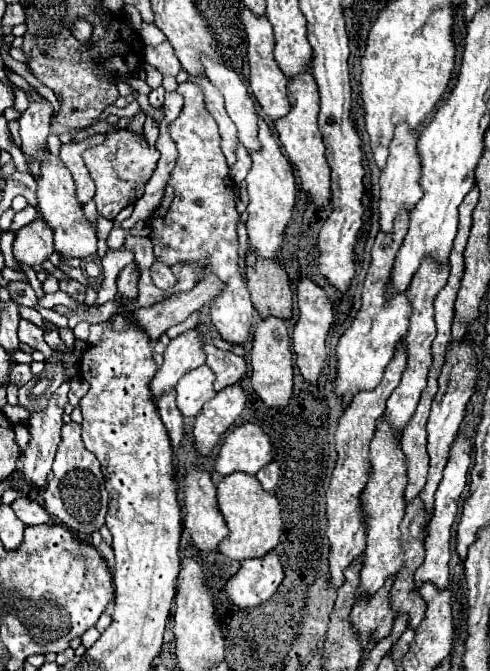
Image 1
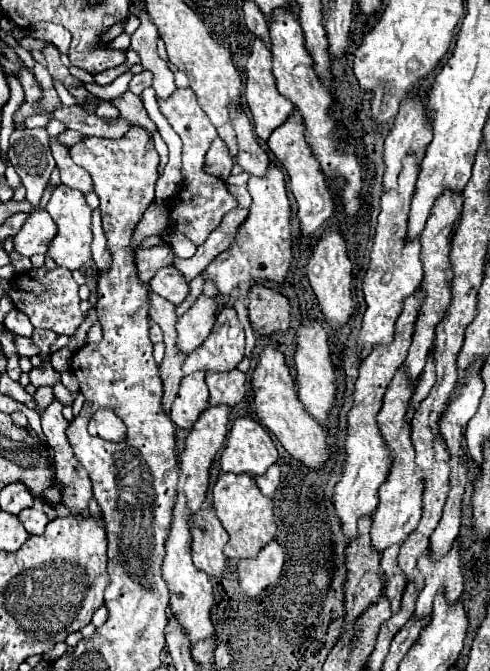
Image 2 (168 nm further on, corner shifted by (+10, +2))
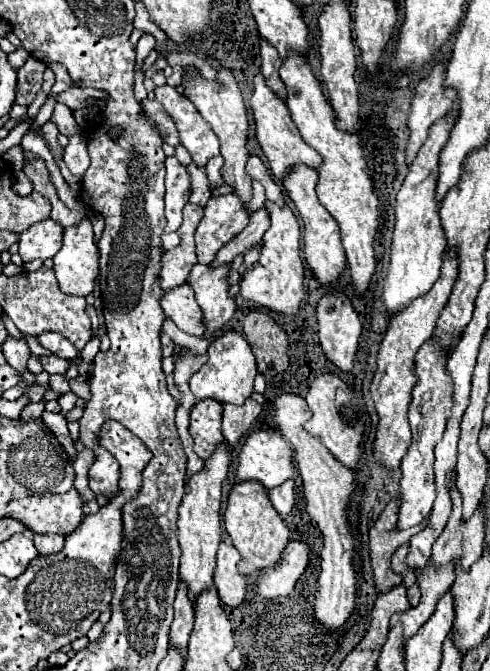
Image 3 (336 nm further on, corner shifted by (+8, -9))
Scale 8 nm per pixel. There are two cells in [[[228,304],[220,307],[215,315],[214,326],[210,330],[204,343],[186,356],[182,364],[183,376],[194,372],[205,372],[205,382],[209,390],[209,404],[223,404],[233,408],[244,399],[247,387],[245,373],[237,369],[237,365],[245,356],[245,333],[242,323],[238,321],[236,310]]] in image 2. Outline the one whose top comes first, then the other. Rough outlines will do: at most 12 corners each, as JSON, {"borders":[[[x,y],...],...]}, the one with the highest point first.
{"borders":[[[220,307],[204,343],[186,356],[183,376],[234,370],[245,356],[236,310]],[[205,371],[209,404],[233,408],[244,399],[245,373]]]}

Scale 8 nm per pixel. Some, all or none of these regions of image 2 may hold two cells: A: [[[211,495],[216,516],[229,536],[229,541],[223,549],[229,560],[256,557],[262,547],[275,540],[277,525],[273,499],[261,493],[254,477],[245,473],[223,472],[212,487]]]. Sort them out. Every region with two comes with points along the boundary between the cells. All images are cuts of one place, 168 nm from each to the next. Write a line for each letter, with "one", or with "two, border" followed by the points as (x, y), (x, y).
A: one

